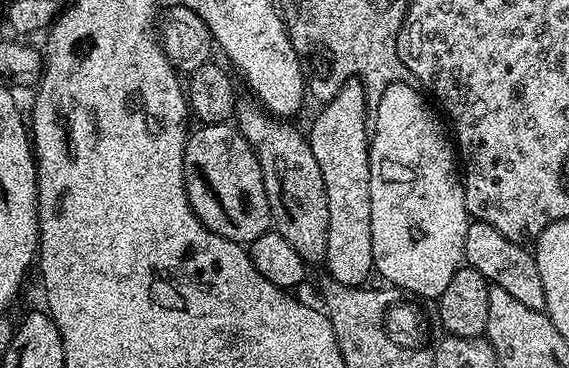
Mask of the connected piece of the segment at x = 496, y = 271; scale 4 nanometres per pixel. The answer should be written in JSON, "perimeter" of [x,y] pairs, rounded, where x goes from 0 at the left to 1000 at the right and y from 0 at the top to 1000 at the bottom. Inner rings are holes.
{"perimeter":[[[830,598],[819,625],[815,701],[821,726],[840,734],[840,745],[856,755],[859,774],[889,788],[896,810],[917,821],[917,832],[931,832],[931,842],[956,845],[960,788],[953,788],[953,753],[946,745],[940,693],[923,666],[882,647],[882,636],[854,603]]]}

